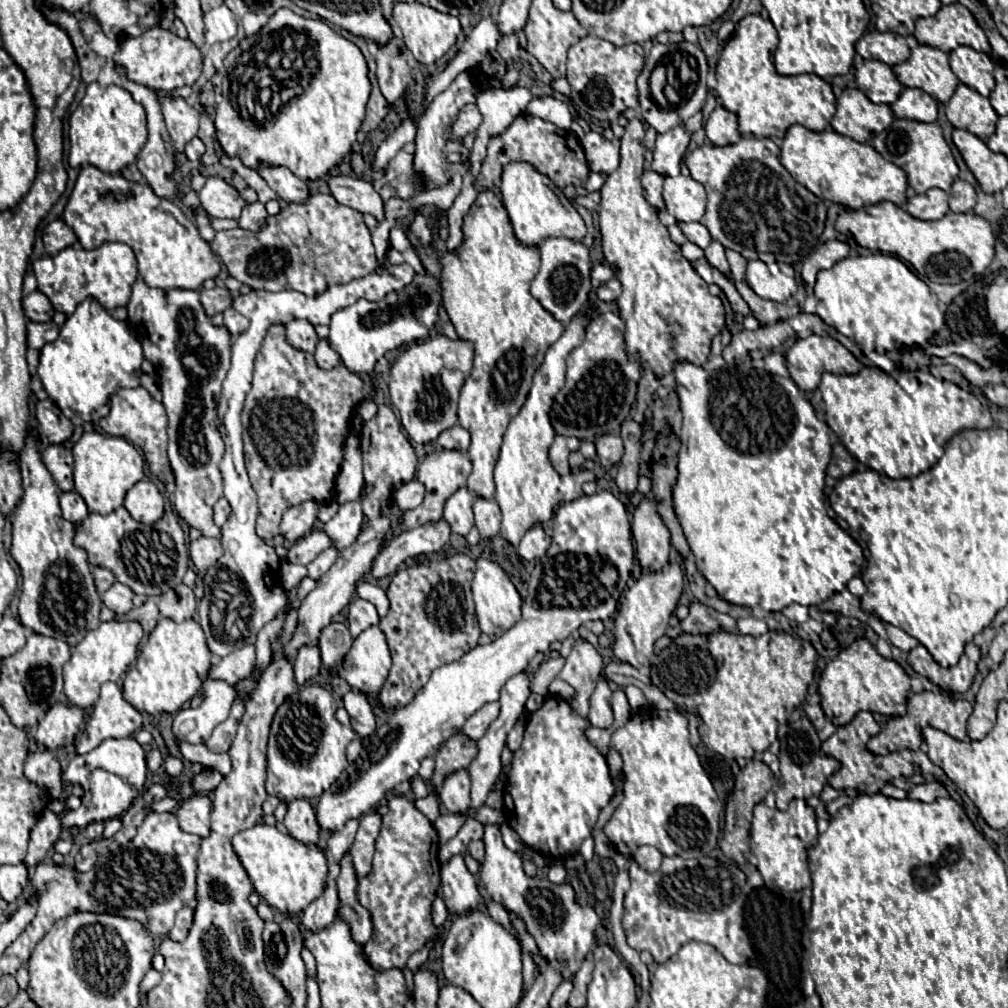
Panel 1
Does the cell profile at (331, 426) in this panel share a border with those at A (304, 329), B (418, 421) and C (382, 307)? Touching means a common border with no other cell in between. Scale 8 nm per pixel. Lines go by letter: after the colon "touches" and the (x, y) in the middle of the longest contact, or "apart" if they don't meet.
A: touches (294, 346)
B: apart
C: touches (351, 371)

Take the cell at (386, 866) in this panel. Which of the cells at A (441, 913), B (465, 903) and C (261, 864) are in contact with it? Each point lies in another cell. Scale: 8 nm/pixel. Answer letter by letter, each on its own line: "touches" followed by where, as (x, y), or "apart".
A: touches (431, 914)
B: touches (440, 880)
C: apart

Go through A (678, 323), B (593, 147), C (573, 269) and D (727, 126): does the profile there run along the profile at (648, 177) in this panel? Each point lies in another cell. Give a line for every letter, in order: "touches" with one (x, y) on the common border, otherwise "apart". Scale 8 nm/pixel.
A: touches (643, 193)
B: apart
C: apart
D: apart

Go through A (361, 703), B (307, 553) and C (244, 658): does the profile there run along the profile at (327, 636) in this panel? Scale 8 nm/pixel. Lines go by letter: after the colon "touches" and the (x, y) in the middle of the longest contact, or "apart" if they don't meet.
A: apart
B: apart
C: apart

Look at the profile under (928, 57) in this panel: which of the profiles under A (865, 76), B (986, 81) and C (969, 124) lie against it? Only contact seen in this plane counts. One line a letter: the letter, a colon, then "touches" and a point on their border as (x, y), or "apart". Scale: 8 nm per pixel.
A: touches (896, 77)
B: touches (951, 69)
C: touches (953, 93)

